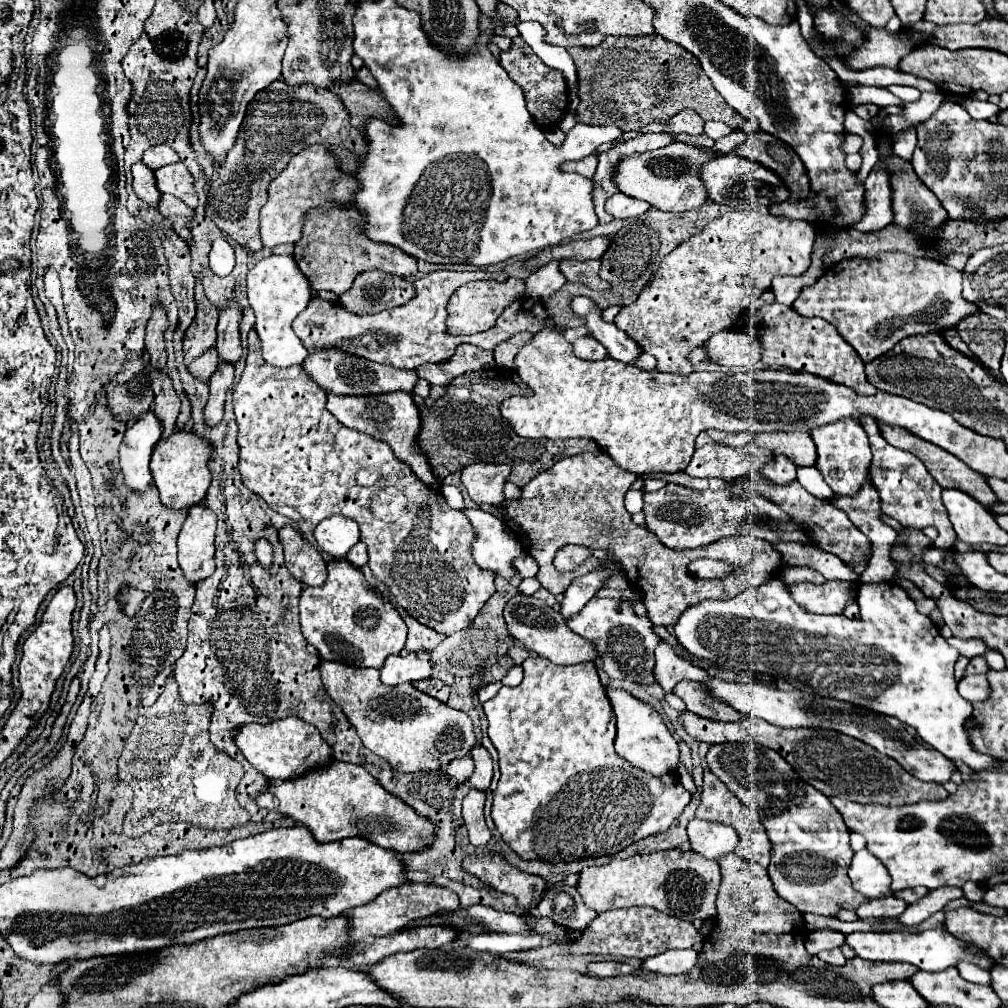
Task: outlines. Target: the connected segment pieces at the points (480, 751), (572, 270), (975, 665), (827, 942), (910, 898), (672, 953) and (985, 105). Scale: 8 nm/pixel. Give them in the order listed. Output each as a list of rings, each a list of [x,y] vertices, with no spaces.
[[[475,746],[471,750],[471,756],[475,760],[475,772],[473,776],[469,778],[469,784],[471,788],[477,788],[477,790],[487,790],[489,788],[489,782],[493,778],[493,762],[491,762],[491,754],[483,748],[483,746]]]
[[[563,260],[559,262],[561,274],[569,282],[581,282],[591,290],[607,290],[607,282],[599,278],[599,260],[587,260],[587,262],[575,262],[575,260]]]
[[[977,656],[977,658],[971,658],[969,664],[967,664],[967,674],[985,674],[989,670],[989,664],[985,662],[983,656]]]
[[[818,929],[809,934],[805,948],[810,955],[817,955],[824,950],[840,948],[845,935],[832,929]]]
[[[907,888],[907,890],[899,890],[899,894],[895,894],[895,896],[909,902],[909,904],[913,904],[915,900],[923,898],[925,894],[927,894],[927,890],[923,890],[923,888]]]
[[[667,950],[663,954],[657,954],[653,958],[643,960],[643,970],[657,972],[657,974],[685,974],[695,966],[697,952],[687,950]]]
[[[965,98],[965,102],[961,106],[975,120],[995,120],[995,116],[999,114],[999,106],[995,106],[991,102],[979,102],[979,100],[973,100],[973,98]]]

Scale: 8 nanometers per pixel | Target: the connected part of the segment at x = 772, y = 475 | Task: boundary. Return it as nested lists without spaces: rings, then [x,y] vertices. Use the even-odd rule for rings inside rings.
[[[773,452],[773,460],[769,462],[769,468],[763,476],[769,478],[773,484],[787,486],[795,480],[795,464],[785,454]]]

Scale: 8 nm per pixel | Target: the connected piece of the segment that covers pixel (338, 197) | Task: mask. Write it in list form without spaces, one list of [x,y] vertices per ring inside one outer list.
[[[309,146],[307,150],[299,152],[291,158],[289,166],[279,174],[269,186],[269,200],[261,210],[261,240],[263,246],[273,248],[285,242],[299,242],[303,234],[303,218],[311,208],[321,206],[323,202],[337,202],[337,204],[351,204],[355,194],[361,190],[359,180],[343,172],[339,168],[339,160],[327,150],[327,146]]]

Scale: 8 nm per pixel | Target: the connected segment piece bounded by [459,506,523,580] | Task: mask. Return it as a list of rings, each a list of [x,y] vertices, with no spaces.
[[[459,506],[469,518],[469,522],[475,528],[475,542],[473,542],[473,558],[477,566],[485,570],[493,570],[503,578],[513,578],[515,570],[511,566],[511,560],[523,554],[523,546],[519,540],[515,540],[505,522],[483,512],[473,510],[467,506]]]

